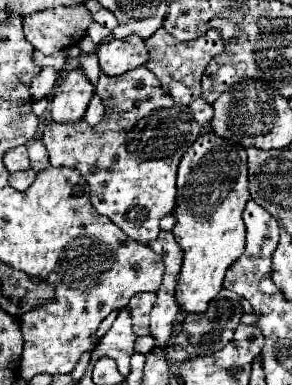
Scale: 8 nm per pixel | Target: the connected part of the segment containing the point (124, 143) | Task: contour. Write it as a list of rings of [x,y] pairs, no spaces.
[[[138,68],[126,72],[124,76],[106,76],[100,72],[96,94],[106,104],[102,122],[88,126],[84,120],[76,124],[58,124],[50,122],[42,132],[42,142],[48,150],[52,166],[76,168],[90,186],[92,206],[98,214],[108,216],[122,232],[134,238],[140,244],[148,244],[160,232],[158,222],[162,216],[170,214],[176,204],[176,170],[182,154],[190,144],[200,136],[200,126],[192,116],[188,106],[176,104],[162,88],[156,76],[148,68]]]

